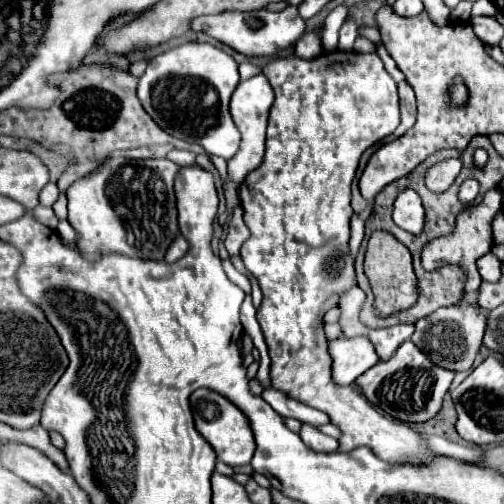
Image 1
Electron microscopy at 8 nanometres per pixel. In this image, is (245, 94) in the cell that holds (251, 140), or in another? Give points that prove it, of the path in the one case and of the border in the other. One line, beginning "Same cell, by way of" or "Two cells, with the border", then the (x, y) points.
Same cell, by way of (252, 117)

